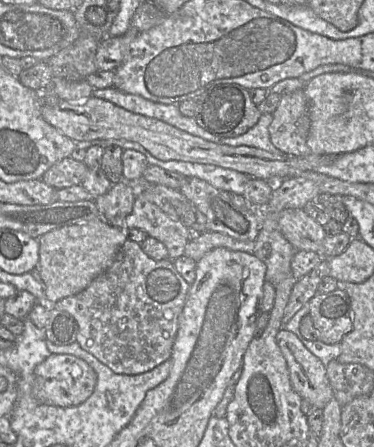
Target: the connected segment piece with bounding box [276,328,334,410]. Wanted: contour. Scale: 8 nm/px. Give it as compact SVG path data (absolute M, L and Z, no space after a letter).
M281 328L277 333L276 342L287 362L295 392L315 408L323 410L334 398L326 365L291 331Z

